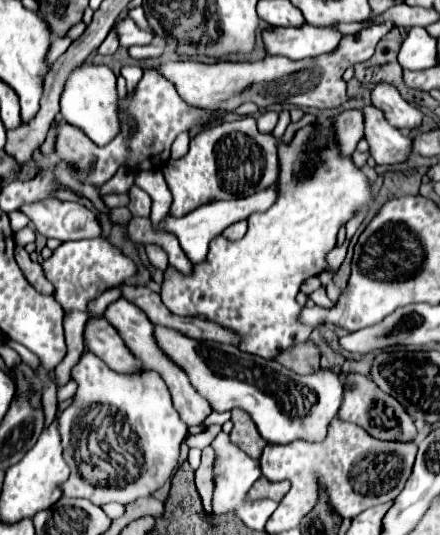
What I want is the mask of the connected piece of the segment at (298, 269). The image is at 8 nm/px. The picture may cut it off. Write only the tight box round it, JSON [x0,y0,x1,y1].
[161,110,373,360]

